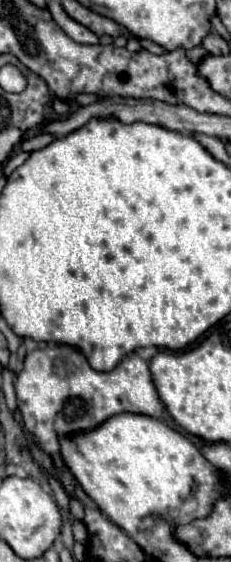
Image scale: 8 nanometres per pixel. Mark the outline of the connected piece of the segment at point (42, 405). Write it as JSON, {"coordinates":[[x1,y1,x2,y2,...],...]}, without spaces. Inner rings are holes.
{"coordinates":[[48,345,46,349,36,349,24,359,24,369,16,377,16,397,18,409,24,419,24,427,34,437,34,443,52,459,52,465,60,473,60,481,68,495,74,495,76,481,70,469,60,457,60,439,72,437,70,433,84,433,100,427,106,419,118,413,136,413,160,419,164,415,164,405,152,383,148,361,130,353,112,371,94,371,82,353,68,345]]}

